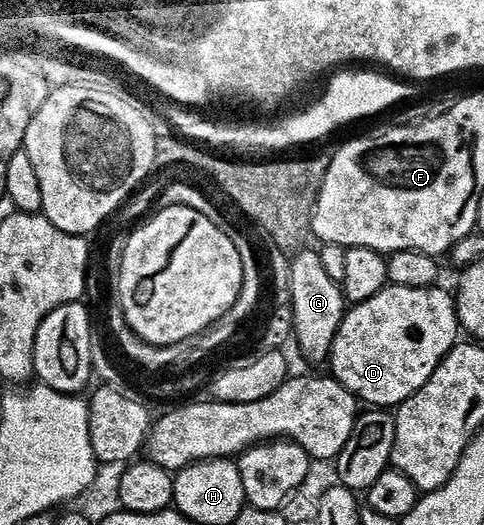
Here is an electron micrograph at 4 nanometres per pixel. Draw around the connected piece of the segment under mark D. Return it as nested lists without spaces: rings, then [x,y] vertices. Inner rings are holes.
[[[388,285],[377,296],[364,302],[356,302],[343,315],[343,323],[331,345],[330,373],[360,403],[371,408],[398,408],[411,399],[437,372],[437,368],[447,359],[447,354],[461,338],[457,302],[440,288],[418,290]]]

